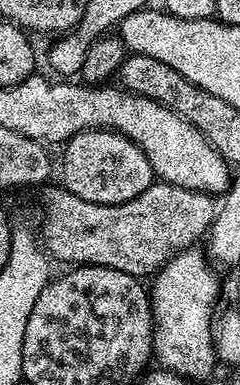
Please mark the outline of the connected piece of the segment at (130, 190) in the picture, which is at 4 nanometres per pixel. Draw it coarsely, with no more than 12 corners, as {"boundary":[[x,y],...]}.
{"boundary":[[115,130],[61,147],[62,182],[92,204],[124,204],[156,181]]}

